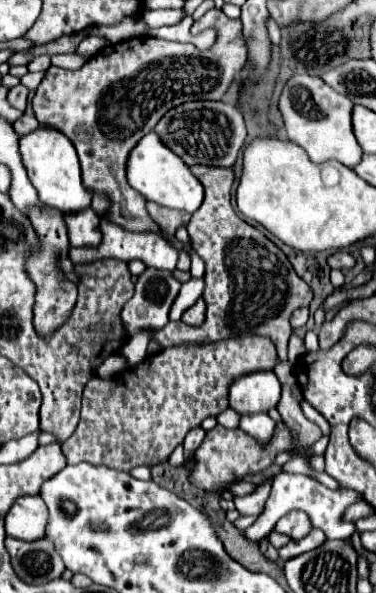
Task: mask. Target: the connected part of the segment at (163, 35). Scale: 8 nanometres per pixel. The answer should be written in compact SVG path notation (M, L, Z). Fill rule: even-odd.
M186 16L179 24L175 24L175 26L149 28L149 30L147 30L147 36L155 36L155 38L178 42L189 42L189 40L191 40L191 32L189 32L191 24L193 24L193 18Z

